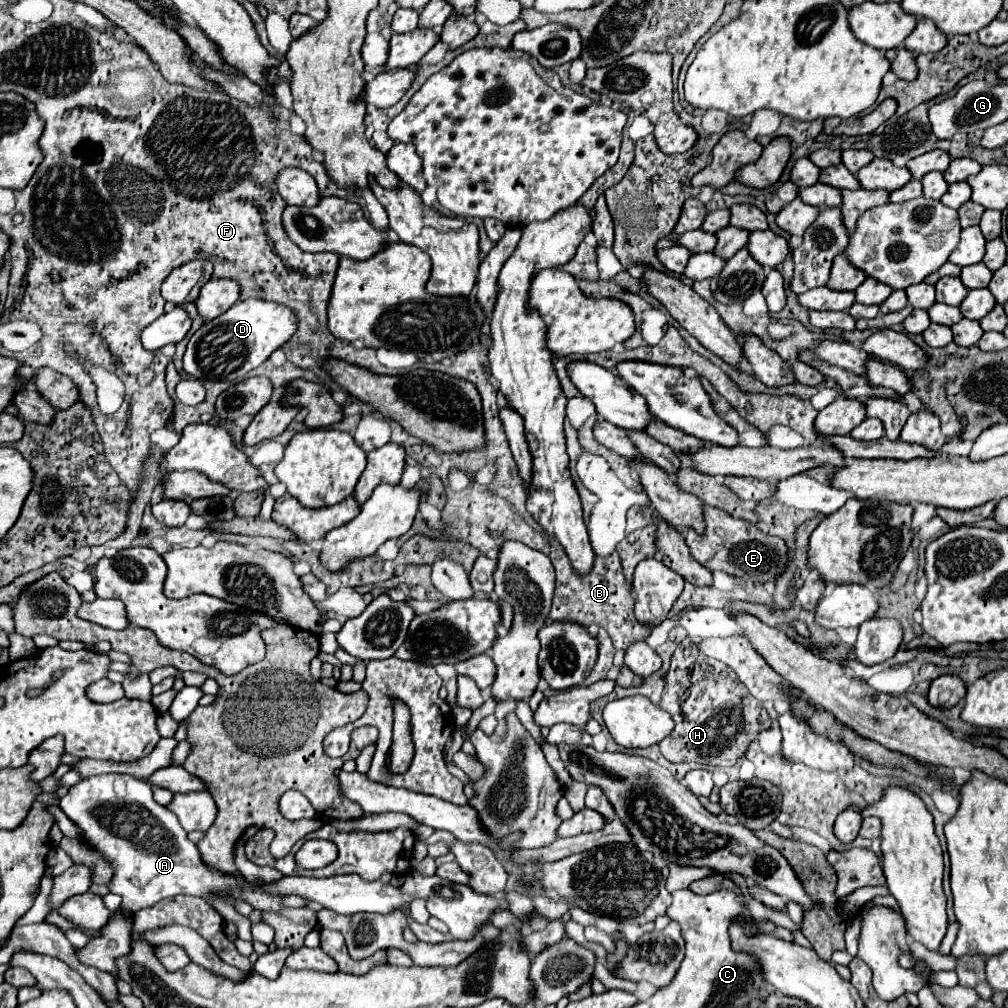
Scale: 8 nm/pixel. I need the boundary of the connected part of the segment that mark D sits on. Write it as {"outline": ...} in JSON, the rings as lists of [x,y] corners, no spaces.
{"outline":[[[242,299],[226,313],[204,323],[188,341],[184,371],[202,381],[240,381],[262,365],[272,351],[296,333],[296,315],[286,305],[264,299]]]}

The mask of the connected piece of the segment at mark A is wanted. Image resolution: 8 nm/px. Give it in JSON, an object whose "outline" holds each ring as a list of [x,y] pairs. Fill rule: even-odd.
{"outline":[[[126,775],[88,777],[60,799],[60,809],[84,831],[88,845],[104,853],[116,871],[108,887],[112,893],[122,895],[124,909],[136,913],[180,893],[226,903],[234,901],[228,891],[230,887],[236,887],[238,881],[200,861],[196,845],[188,841],[176,815],[152,799],[152,787],[146,781]],[[218,891],[224,891],[226,895],[218,895]]]}

